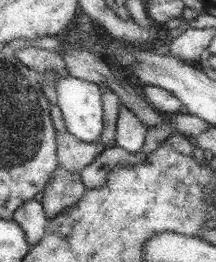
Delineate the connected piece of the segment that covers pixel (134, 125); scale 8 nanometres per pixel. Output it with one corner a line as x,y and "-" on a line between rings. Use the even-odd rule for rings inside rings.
122,104
119,105
115,121
115,146
122,147
128,153
135,153
142,147
147,128

